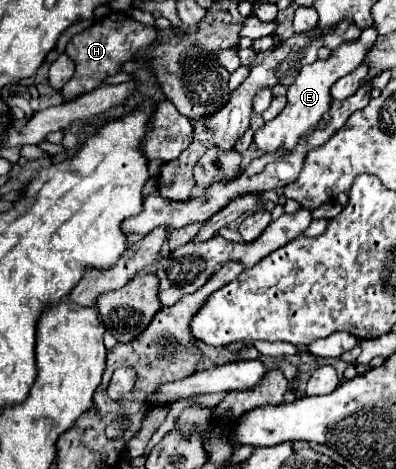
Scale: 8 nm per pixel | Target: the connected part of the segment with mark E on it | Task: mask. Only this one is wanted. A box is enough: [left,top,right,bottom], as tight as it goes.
[254,27,378,153]

